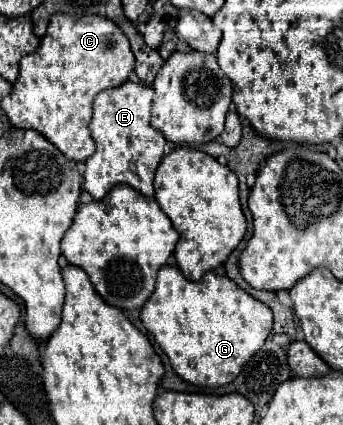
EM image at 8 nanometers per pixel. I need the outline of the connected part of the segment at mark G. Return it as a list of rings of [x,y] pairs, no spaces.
[[[162,266],[158,270],[156,288],[148,298],[148,302],[142,306],[140,320],[146,332],[150,332],[152,338],[158,342],[158,346],[166,352],[174,372],[180,378],[196,386],[214,388],[232,382],[240,374],[242,366],[250,360],[250,356],[262,348],[272,328],[272,310],[266,304],[252,298],[242,288],[238,288],[228,276],[206,272],[202,280],[192,282],[186,280],[176,266]]]

